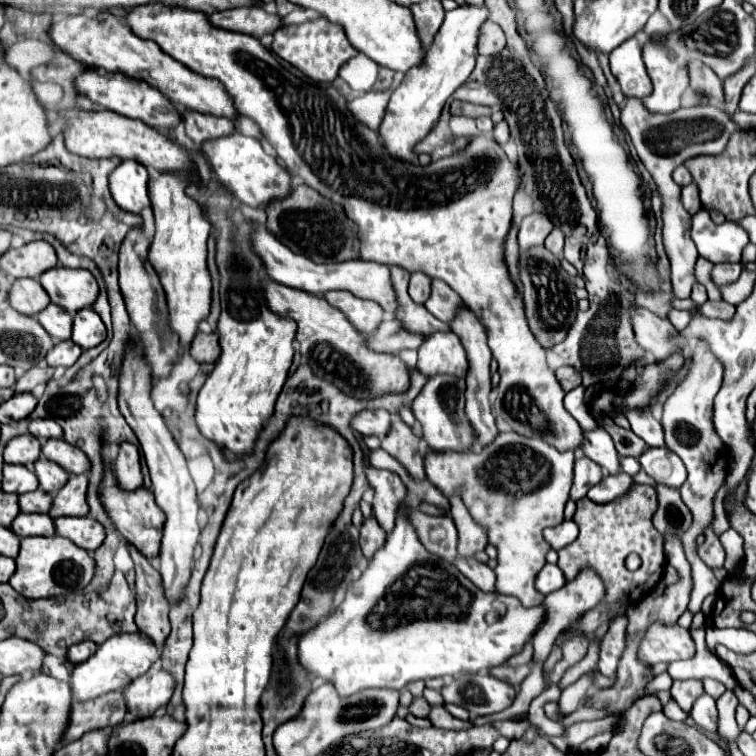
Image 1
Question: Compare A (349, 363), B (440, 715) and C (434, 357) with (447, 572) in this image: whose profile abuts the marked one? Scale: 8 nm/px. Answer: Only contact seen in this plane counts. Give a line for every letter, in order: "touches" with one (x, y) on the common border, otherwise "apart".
A: apart
B: apart
C: apart

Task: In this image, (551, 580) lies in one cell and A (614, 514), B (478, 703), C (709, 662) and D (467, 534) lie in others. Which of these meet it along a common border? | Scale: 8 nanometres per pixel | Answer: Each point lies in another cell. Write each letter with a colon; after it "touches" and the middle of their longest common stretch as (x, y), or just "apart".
A: touches (562, 571)
B: apart
C: apart
D: apart

